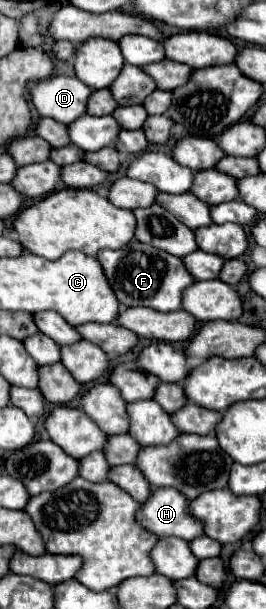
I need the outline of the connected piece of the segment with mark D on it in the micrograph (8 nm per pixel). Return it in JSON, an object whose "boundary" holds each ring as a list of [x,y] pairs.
{"boundary":[[[51,76],[29,90],[31,104],[37,112],[61,124],[71,124],[75,118],[85,114],[89,94],[91,90],[83,82],[69,76]]]}

